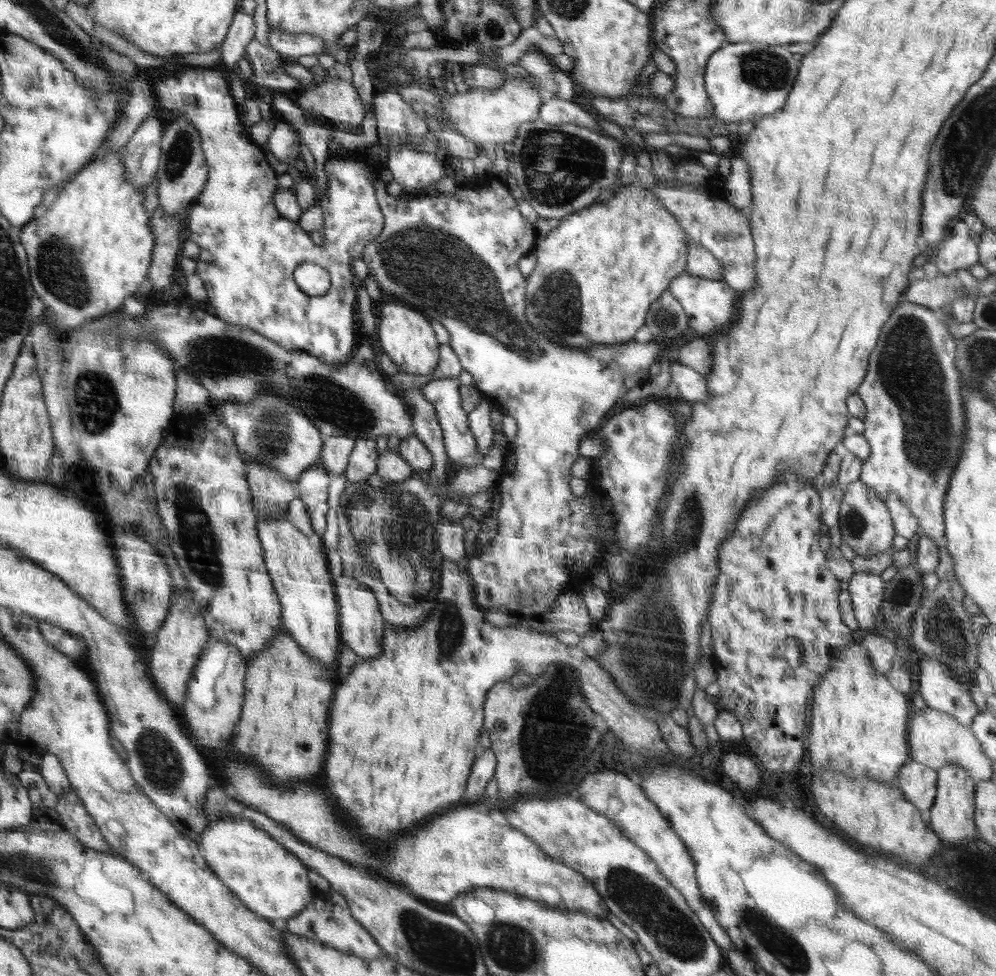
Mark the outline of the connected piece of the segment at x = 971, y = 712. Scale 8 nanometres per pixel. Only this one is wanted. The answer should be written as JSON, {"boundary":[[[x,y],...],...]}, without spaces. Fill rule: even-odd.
{"boundary":[[[918,657],[920,694],[930,710],[938,710],[969,727],[979,714],[969,688],[954,678],[948,666]]]}

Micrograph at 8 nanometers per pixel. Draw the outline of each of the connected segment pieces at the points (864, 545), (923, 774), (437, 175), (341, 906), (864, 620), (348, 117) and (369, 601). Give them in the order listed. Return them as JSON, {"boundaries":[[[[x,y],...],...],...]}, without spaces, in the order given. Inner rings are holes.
{"boundaries":[[[[860,479],[850,483],[843,491],[843,499],[839,510],[839,527],[841,532],[841,539],[852,547],[856,555],[868,557],[870,555],[877,555],[888,549],[893,549],[892,540],[896,536],[894,525],[891,521],[891,516],[885,501],[879,499],[877,494],[867,484],[864,484]]],[[[909,760],[898,771],[898,788],[916,808],[928,812],[937,790],[937,771],[918,761]]],[[[398,142],[388,149],[387,168],[394,175],[394,181],[407,192],[434,186],[450,173],[446,160],[438,160],[435,154],[398,145]]],[[[336,891],[321,892],[318,898],[296,917],[281,923],[286,931],[314,939],[328,947],[334,947],[347,955],[356,955],[363,959],[375,959],[385,956],[385,952],[378,946],[374,937],[357,920],[352,918],[348,902]]],[[[860,571],[845,584],[851,596],[859,628],[869,630],[876,626],[885,587],[881,575]]],[[[330,77],[323,83],[294,95],[299,108],[306,114],[318,112],[321,120],[340,120],[338,129],[358,134],[364,120],[364,102],[357,87],[340,77]]],[[[344,574],[337,578],[337,595],[340,599],[341,629],[344,645],[348,646],[358,660],[374,660],[382,652],[382,636],[386,622],[374,593],[361,582],[348,578]]]]}

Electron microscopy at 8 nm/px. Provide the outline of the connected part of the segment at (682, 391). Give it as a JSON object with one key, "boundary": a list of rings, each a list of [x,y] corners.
{"boundary":[[[671,363],[669,369],[671,381],[678,386],[679,398],[690,402],[700,402],[709,398],[705,375],[682,363]]]}

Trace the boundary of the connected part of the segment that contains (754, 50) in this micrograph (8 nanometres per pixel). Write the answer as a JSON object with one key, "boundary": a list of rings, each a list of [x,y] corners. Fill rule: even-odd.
{"boundary":[[[726,42],[708,59],[705,89],[713,104],[712,114],[724,122],[758,120],[778,112],[794,86],[801,60],[794,58],[789,45],[765,45],[759,42]]]}

